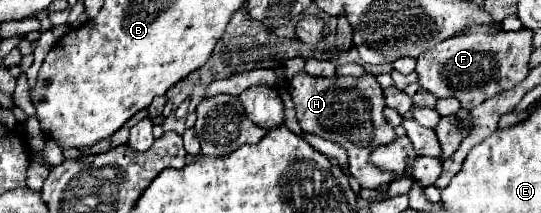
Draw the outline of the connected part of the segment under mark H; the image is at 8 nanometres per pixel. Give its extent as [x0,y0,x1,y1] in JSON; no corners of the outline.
[290,71,396,189]

